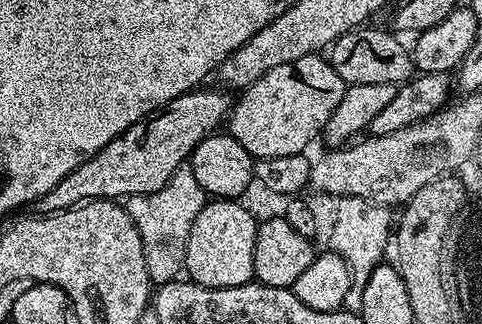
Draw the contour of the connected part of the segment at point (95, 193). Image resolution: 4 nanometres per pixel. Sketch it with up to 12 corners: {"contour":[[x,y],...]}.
{"contour":[[227,91],[134,122],[35,201],[37,213],[154,194],[213,135]]}

